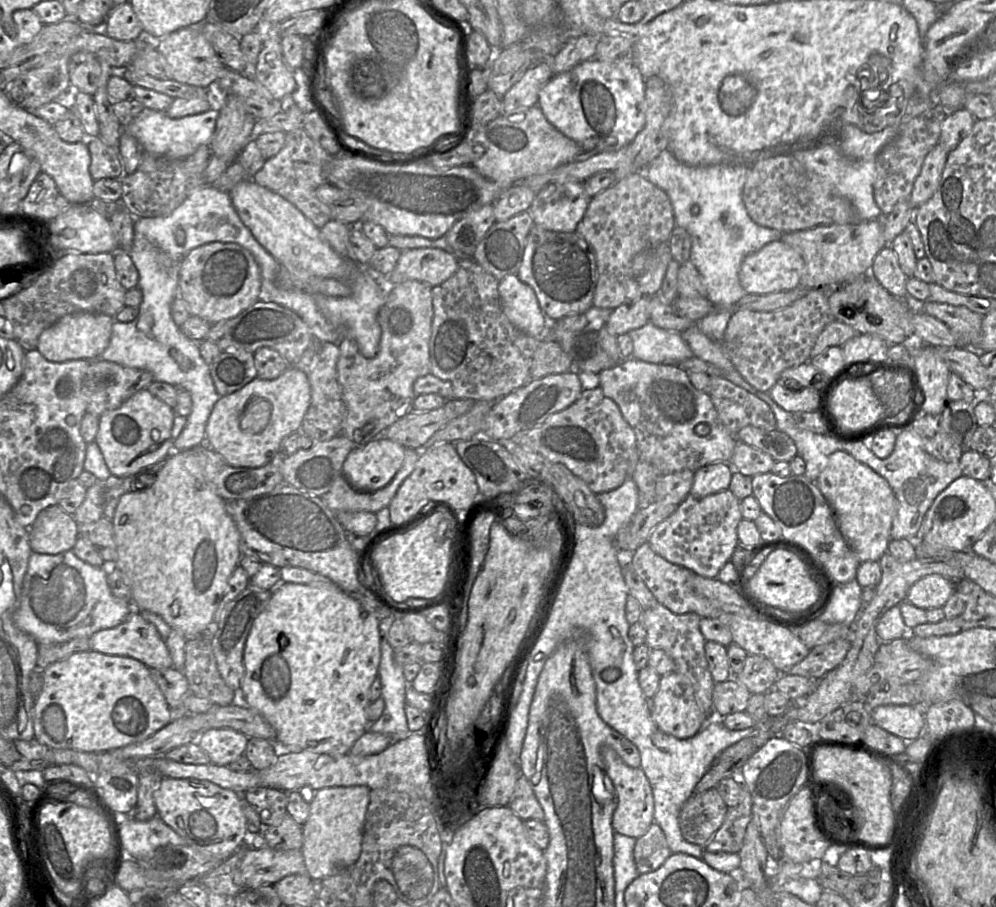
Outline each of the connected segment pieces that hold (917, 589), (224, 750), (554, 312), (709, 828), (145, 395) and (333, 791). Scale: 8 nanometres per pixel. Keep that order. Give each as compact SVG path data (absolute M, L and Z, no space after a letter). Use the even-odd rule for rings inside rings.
M930 574L910 587L906 601L925 610L942 608L954 592L955 582L939 574Z
M214 728L202 732L198 745L207 753L211 763L228 766L242 756L249 737L231 728Z
M534 224L527 236L516 275L534 290L539 306L549 322L583 313L593 306L597 284L596 257L592 246L576 231L555 232Z
M715 788L693 793L679 813L679 826L684 839L704 847L721 827L727 805Z
M147 389L136 392L119 408L104 412L99 417L95 441L110 473L120 478L132 477L165 460L174 451L171 437L174 418L173 408Z
M364 785L335 786L317 790L311 795L309 816L302 825L301 851L307 874L315 882L336 875L358 860L370 790Z

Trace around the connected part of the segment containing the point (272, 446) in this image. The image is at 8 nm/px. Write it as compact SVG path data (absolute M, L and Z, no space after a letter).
M290 365L273 380L256 377L240 390L221 396L215 403L206 425L205 444L231 466L262 467L280 455L280 446L285 437L301 430L303 418L310 405L310 395L310 383L306 374L294 365Z

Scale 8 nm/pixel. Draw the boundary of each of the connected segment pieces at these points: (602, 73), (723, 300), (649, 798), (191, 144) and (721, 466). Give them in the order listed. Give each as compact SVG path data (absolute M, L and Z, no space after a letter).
M592 58L567 72L554 75L540 90L537 106L548 122L576 142L583 152L617 151L627 147L645 125L644 81L632 60L601 61Z
M668 150L662 151L659 156L645 169L647 179L662 189L669 197L675 218L675 225L684 228L691 236L690 261L700 273L706 288L706 298L713 304L714 311L736 309L736 303L747 293L743 289L739 270L744 258L768 244L780 240L783 232L761 226L749 216L744 201L743 189L748 176L744 167L733 166L690 166L678 161Z
M609 745L601 746L600 755L618 796L618 804L612 816L612 828L622 835L640 838L654 822L654 798L649 780L640 767L626 765Z
M213 94L213 106L209 110L182 118L170 118L165 112L144 108L138 116L124 124L123 131L133 136L147 153L171 160L182 159L192 155L199 146L210 145L220 107L221 96L218 101Z
M714 462L699 468L694 472L690 495L700 499L727 490L735 471L730 462Z

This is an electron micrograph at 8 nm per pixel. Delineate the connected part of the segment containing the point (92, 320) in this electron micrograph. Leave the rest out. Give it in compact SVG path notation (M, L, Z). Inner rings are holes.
M77 312L67 314L41 333L36 350L51 362L61 363L78 359L95 360L110 343L114 321L114 317L102 313Z

